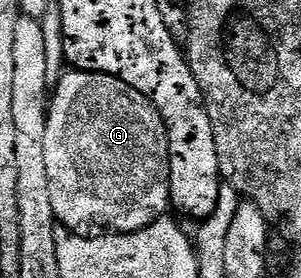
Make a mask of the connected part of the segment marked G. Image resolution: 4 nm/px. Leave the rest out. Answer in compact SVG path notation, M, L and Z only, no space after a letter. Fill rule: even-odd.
M73 69L67 70L65 74L63 74L62 78L58 80L56 86L52 91L52 98L48 103L48 110L46 112L46 128L44 129L44 161L46 162L46 166L48 168L48 193L52 193L52 209L54 210L54 218L57 220L59 224L62 223L63 228L66 229L86 229L82 227L102 227L98 229L109 229L114 233L125 233L128 231L139 231L140 229L144 229L148 225L152 225L156 222L157 219L163 218L167 214L168 208L171 206L170 201L170 142L168 141L168 133L166 132L166 126L164 125L164 121L160 117L160 113L155 109L153 103L150 102L149 99L146 98L145 95L142 95L136 89L132 89L127 85L124 81L120 81L116 77L112 77L111 75L105 75L104 73L100 73L99 71L75 71Z

